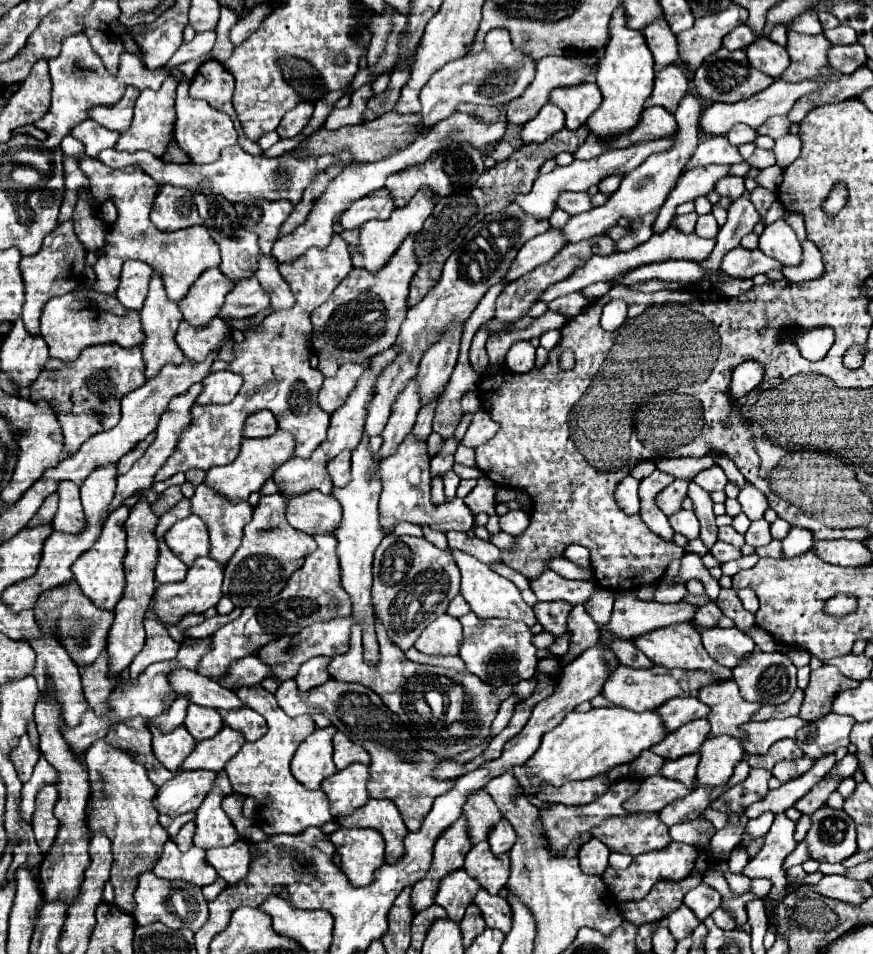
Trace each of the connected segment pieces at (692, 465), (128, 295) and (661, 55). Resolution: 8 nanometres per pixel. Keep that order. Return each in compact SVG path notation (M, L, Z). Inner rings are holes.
M682 457L682 459L662 459L656 463L656 469L672 475L674 479L688 479L692 481L700 471L714 467L714 459L710 457L702 457L702 459L690 459L690 457Z
M130 259L124 263L122 275L120 275L120 285L116 289L118 301L126 309L142 309L142 303L148 293L148 279L152 277L152 267L146 265L144 261Z
M664 17L646 25L642 29L642 35L646 37L646 43L654 55L654 71L662 71L678 59L676 35L672 35L668 23L664 23Z

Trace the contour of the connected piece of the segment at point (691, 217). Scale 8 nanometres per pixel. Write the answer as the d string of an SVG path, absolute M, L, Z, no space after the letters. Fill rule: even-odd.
M692 211L692 213L686 213L686 215L676 215L674 223L676 223L676 229L680 233L692 233L694 225L696 225L696 219L698 219L698 213Z

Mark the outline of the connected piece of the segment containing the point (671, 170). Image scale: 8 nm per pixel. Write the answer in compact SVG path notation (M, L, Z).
M694 93L684 95L684 99L680 101L674 115L676 115L676 121L678 121L678 131L676 131L672 147L662 151L662 153L650 155L642 165L638 165L634 171L626 173L624 183L620 183L618 191L614 195L610 195L610 199L602 207L594 207L592 211L588 211L584 215L570 217L570 221L562 229L564 235L568 235L568 243L572 243L572 241L576 243L580 239L600 235L600 233L608 231L610 227L614 227L620 217L630 219L632 233L622 237L620 241L616 241L618 251L632 251L632 249L636 249L638 245L642 245L644 241L648 241L652 237L652 223L658 215L658 209L666 201L668 193L676 187L676 181L678 181L678 177L682 175L682 169L684 169L684 161L688 161L688 155L692 155L692 151L696 151L696 143L700 139L698 121L700 121L700 115L702 115L700 97L694 95Z

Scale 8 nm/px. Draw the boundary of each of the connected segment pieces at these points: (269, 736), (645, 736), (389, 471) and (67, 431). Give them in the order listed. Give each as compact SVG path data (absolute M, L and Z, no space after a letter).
M262 685L254 687L234 687L234 693L240 697L240 701L254 711L258 711L266 723L268 731L258 741L246 741L242 749L232 757L232 761L226 763L228 779L236 793L240 795L254 795L254 799L260 803L260 811L256 817L256 823L268 833L268 835L298 835L306 831L308 827L322 827L324 823L332 821L330 803L326 793L320 791L308 791L302 783L294 779L290 773L290 761L296 753L298 745L316 729L310 715L300 717L288 717L276 703L274 693L266 691Z
M620 705L596 707L586 713L570 711L558 727L542 737L542 745L524 765L524 771L530 777L530 793L540 789L540 781L560 787L566 781L588 779L598 773L606 773L620 763L630 763L644 749L660 743L666 735L666 725L656 711L636 713Z
M414 433L398 445L398 449L380 461L380 523L390 533L394 523L408 521L414 525L430 525L436 531L470 531L474 525L474 515L464 499L455 497L452 501L434 505L430 501L430 455L426 441L418 439Z
M104 343L86 347L72 363L48 359L38 379L30 385L30 401L46 401L52 405L64 435L64 449L68 455L74 455L92 435L118 425L120 399L144 383L142 349L122 349L116 343Z

